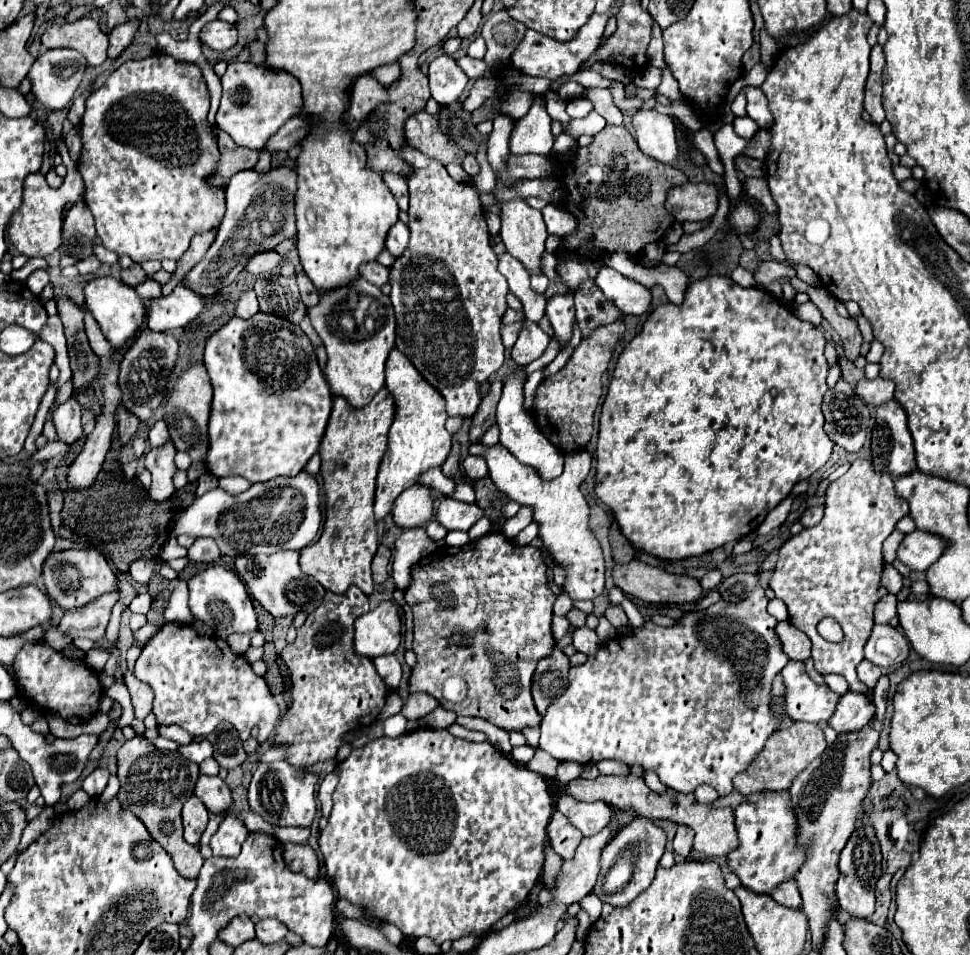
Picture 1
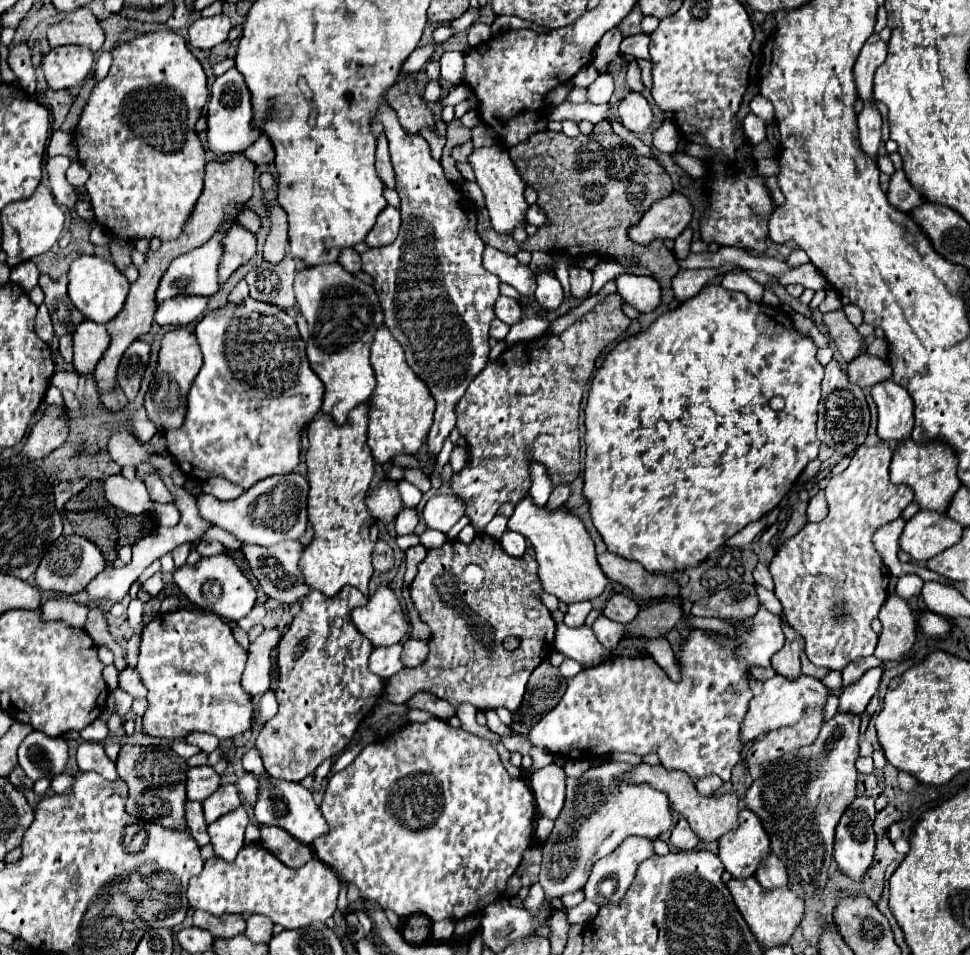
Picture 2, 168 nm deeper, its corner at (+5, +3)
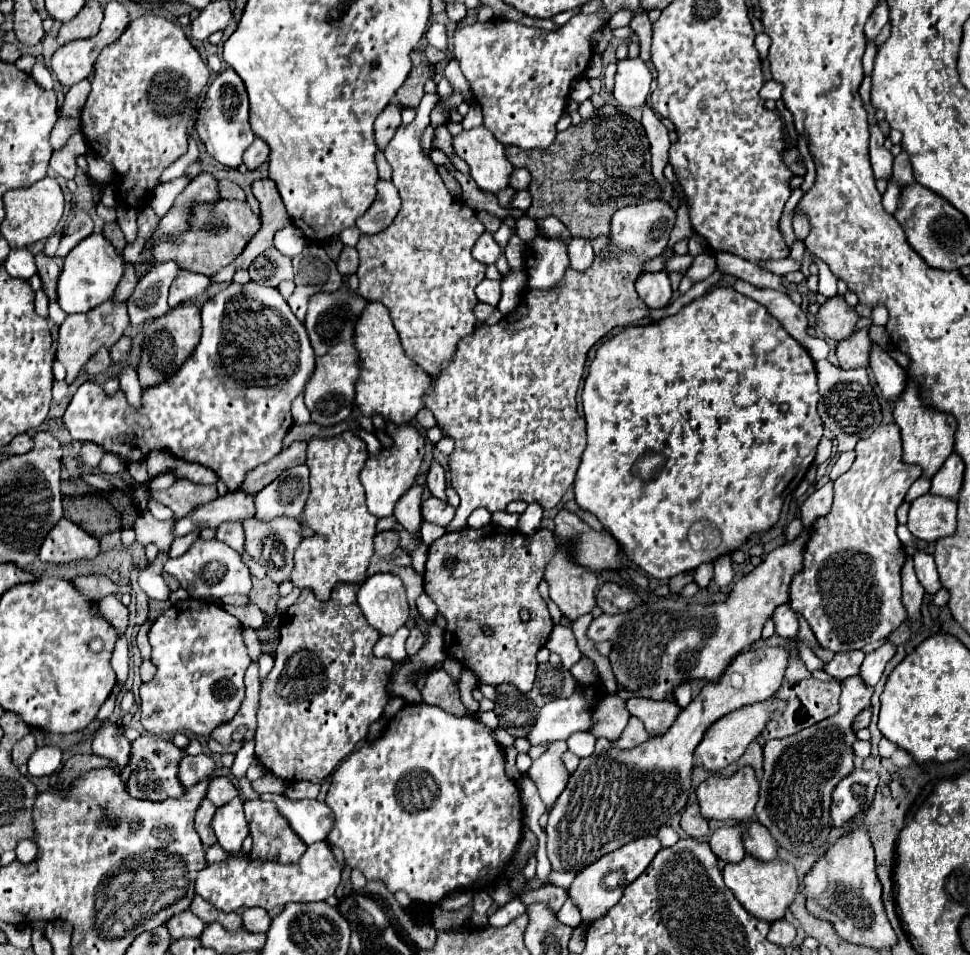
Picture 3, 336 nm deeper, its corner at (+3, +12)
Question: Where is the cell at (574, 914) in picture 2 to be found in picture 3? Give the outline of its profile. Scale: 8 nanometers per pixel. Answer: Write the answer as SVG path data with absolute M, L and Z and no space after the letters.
M569 901L561 907L561 911L557 913L557 917L559 917L561 923L565 923L565 925L569 925L569 927L577 927L577 925L581 925L581 915L579 915L577 907L573 907Z

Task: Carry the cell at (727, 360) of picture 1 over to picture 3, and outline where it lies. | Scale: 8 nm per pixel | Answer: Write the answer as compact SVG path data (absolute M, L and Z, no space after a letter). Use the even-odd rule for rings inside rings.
M717 287L695 299L693 303L685 305L679 313L671 317L665 317L645 327L623 329L619 335L611 337L597 349L583 387L587 449L581 455L581 463L573 481L575 501L581 509L593 513L601 521L601 525L617 539L627 559L641 567L647 575L665 581L679 573L695 571L701 563L713 563L715 559L739 549L753 533L767 531L779 521L785 499L797 489L797 485L805 477L809 465L815 459L817 443L823 435L823 423L817 415L817 399L817 377L809 353L757 301L737 293L733 287ZM783 403L787 405L785 413L781 411ZM691 531L695 531L697 537L689 539ZM717 539L721 543L717 543Z

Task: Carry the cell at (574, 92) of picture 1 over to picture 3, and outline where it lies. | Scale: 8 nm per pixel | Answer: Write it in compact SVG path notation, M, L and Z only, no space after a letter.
M621 9L621 11L617 11L617 13L615 13L613 17L611 17L611 21L609 21L609 27L613 29L613 27L621 27L621 25L629 25L631 17L633 17L633 13L631 13L629 9Z

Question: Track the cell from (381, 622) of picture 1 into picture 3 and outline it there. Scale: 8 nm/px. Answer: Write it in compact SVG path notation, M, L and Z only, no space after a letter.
M393 573L371 575L357 593L359 607L367 621L381 633L389 635L405 625L409 605L401 579Z

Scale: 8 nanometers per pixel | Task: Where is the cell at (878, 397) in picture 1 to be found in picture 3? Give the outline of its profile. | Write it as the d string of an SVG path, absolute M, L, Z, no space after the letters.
M868 327L853 333L849 339L837 343L837 359L843 369L847 367L869 367L869 351L871 351L871 341L869 341Z

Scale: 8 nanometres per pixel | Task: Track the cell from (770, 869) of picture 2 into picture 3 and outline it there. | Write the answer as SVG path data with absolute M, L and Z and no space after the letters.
M751 819L743 831L743 843L745 851L761 861L773 861L777 859L777 843L769 835L767 827L761 827L757 819Z

